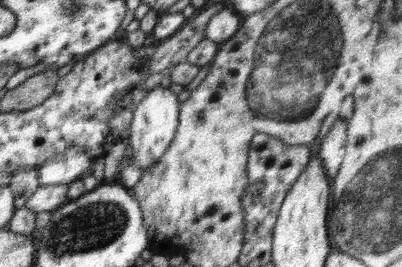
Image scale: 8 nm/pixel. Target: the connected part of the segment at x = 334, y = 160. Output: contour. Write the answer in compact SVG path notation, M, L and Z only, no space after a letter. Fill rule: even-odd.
M338 118L319 149L319 159L330 176L335 177L340 169L348 144L348 122Z

